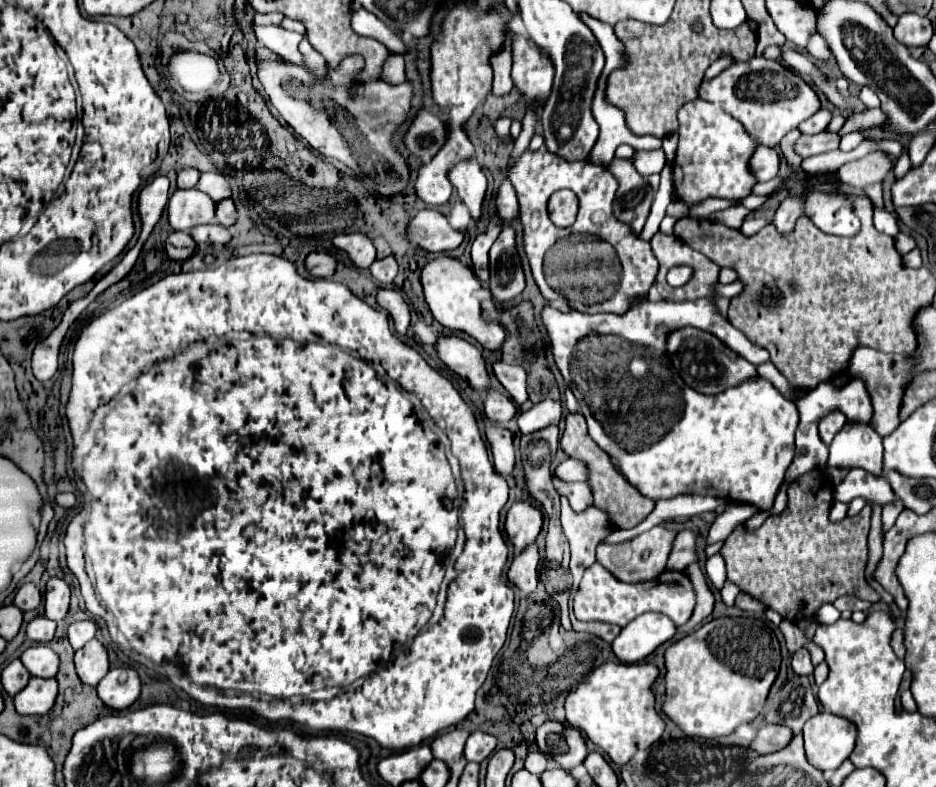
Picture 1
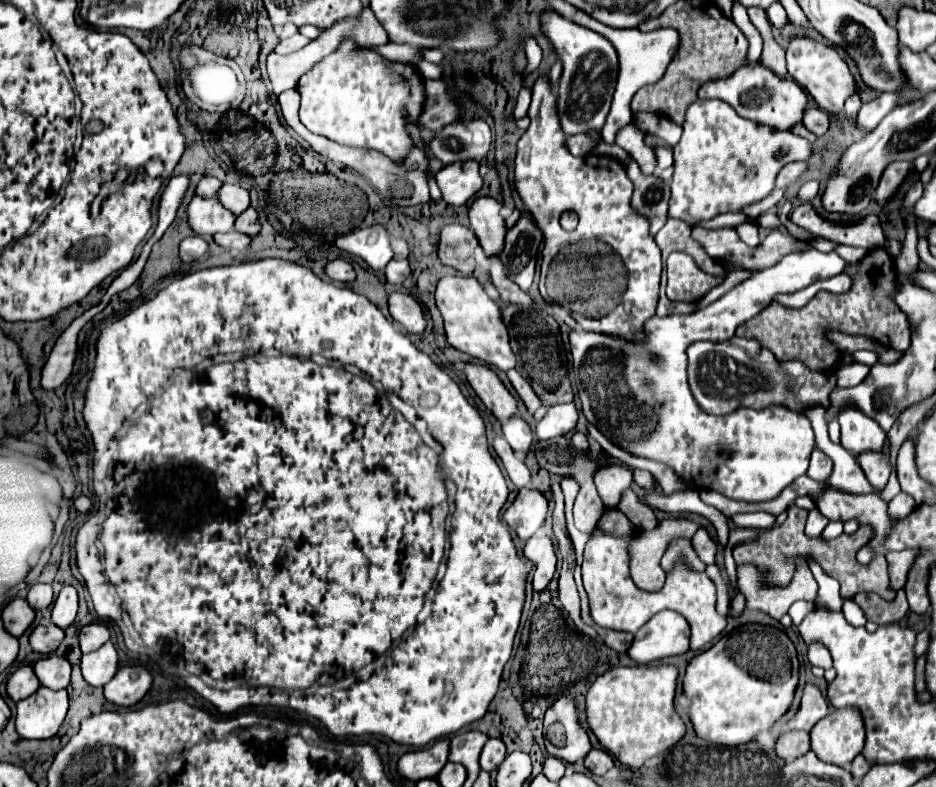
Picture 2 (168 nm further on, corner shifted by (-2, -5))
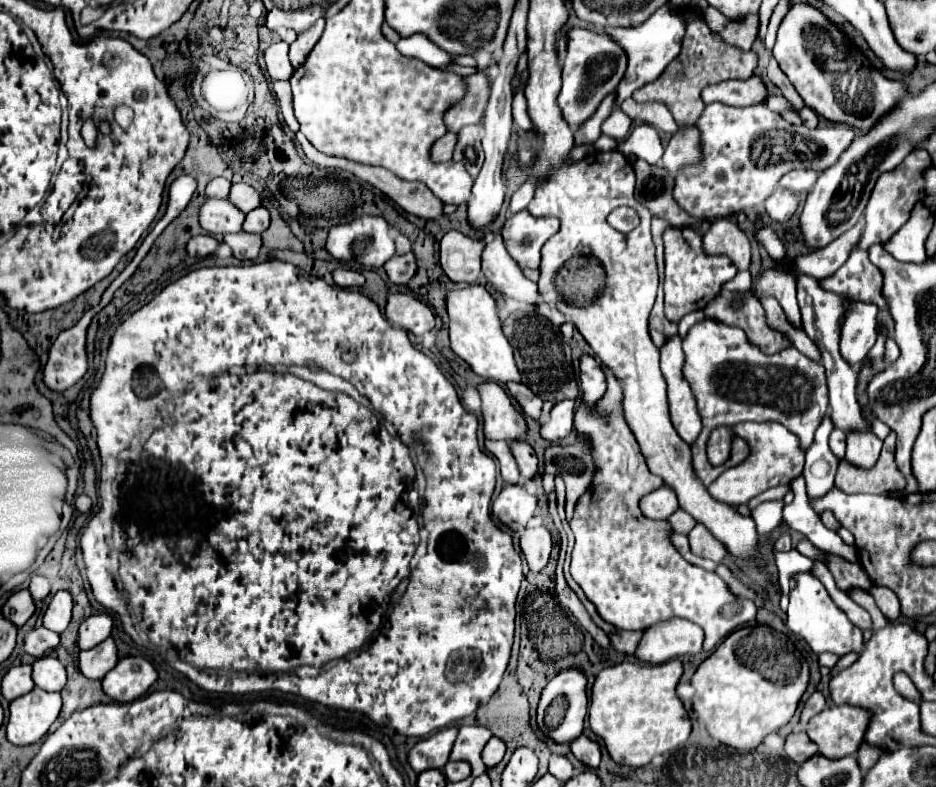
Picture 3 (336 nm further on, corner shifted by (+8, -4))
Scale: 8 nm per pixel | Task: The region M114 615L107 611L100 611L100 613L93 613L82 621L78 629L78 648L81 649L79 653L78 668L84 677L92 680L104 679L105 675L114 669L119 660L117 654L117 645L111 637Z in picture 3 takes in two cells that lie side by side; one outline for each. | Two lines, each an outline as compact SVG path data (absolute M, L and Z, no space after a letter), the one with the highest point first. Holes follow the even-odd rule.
M107 611L93 613L82 621L78 629L77 645L81 650L97 647L104 639L111 637L114 615Z
M107 637L97 647L80 651L78 668L87 679L101 680L118 660L117 645L112 637Z

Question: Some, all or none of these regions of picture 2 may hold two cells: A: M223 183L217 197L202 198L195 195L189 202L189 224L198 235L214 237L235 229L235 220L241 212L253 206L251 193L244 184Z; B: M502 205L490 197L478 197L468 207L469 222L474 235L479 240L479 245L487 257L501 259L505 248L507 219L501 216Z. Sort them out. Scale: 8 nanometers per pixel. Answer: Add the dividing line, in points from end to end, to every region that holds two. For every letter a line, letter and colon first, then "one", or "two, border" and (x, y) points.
A: two, border (217, 196), (217, 199), (237, 216)
B: one

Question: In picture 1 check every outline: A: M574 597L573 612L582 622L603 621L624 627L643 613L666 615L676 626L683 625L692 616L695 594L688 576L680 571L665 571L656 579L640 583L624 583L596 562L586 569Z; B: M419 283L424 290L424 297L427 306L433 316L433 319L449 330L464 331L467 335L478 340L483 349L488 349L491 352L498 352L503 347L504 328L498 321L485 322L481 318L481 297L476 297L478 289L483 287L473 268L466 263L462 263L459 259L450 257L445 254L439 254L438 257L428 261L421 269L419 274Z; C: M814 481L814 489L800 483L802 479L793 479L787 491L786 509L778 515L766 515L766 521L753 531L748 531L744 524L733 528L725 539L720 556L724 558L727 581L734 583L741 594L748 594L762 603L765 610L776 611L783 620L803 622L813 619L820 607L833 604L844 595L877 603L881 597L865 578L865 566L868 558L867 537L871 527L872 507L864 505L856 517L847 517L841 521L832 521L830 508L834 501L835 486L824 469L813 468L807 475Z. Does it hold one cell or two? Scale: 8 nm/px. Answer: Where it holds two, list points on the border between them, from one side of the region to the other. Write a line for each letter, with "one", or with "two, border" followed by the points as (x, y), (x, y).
A: one
B: one
C: one

